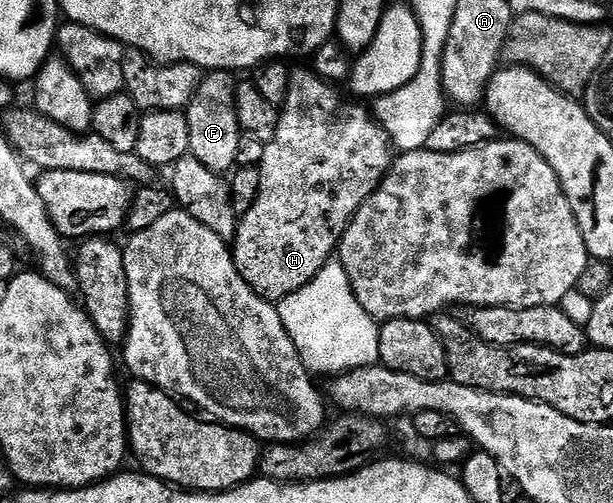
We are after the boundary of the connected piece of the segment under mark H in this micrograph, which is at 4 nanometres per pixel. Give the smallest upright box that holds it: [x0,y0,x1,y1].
[231,67,395,302]

